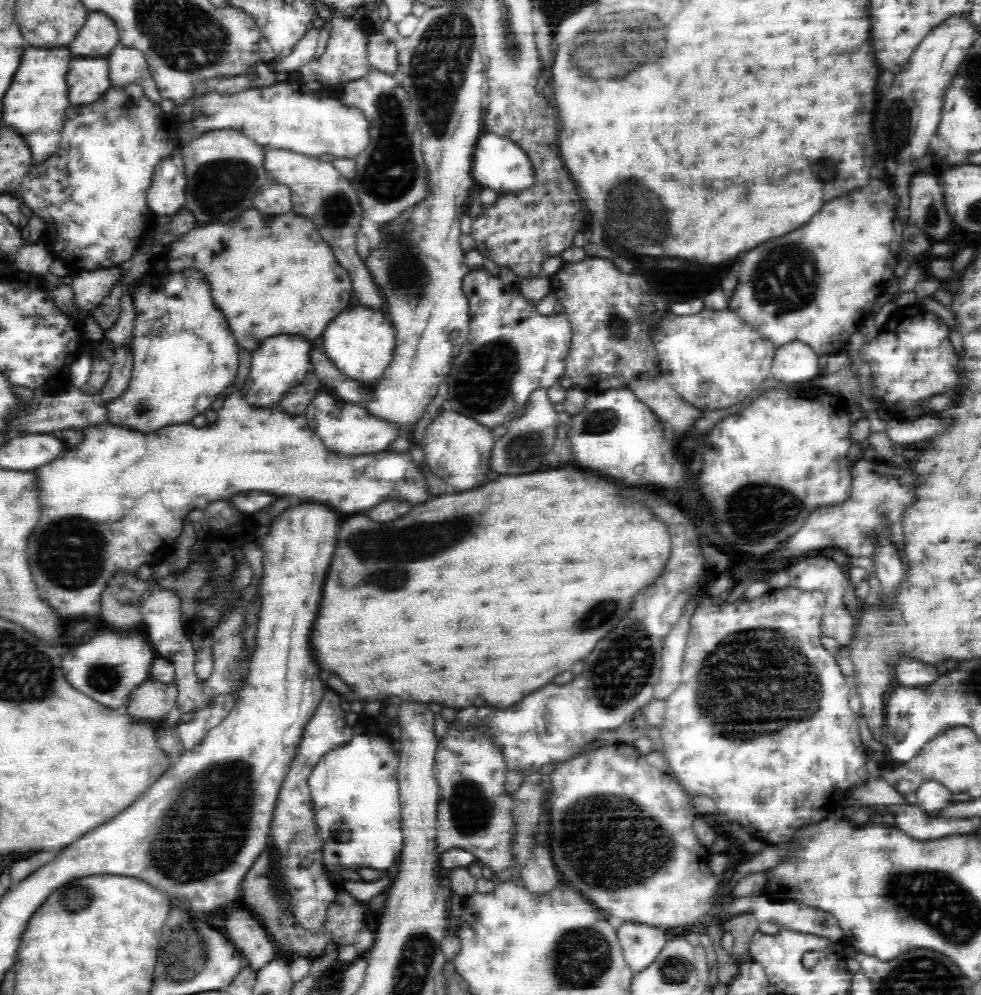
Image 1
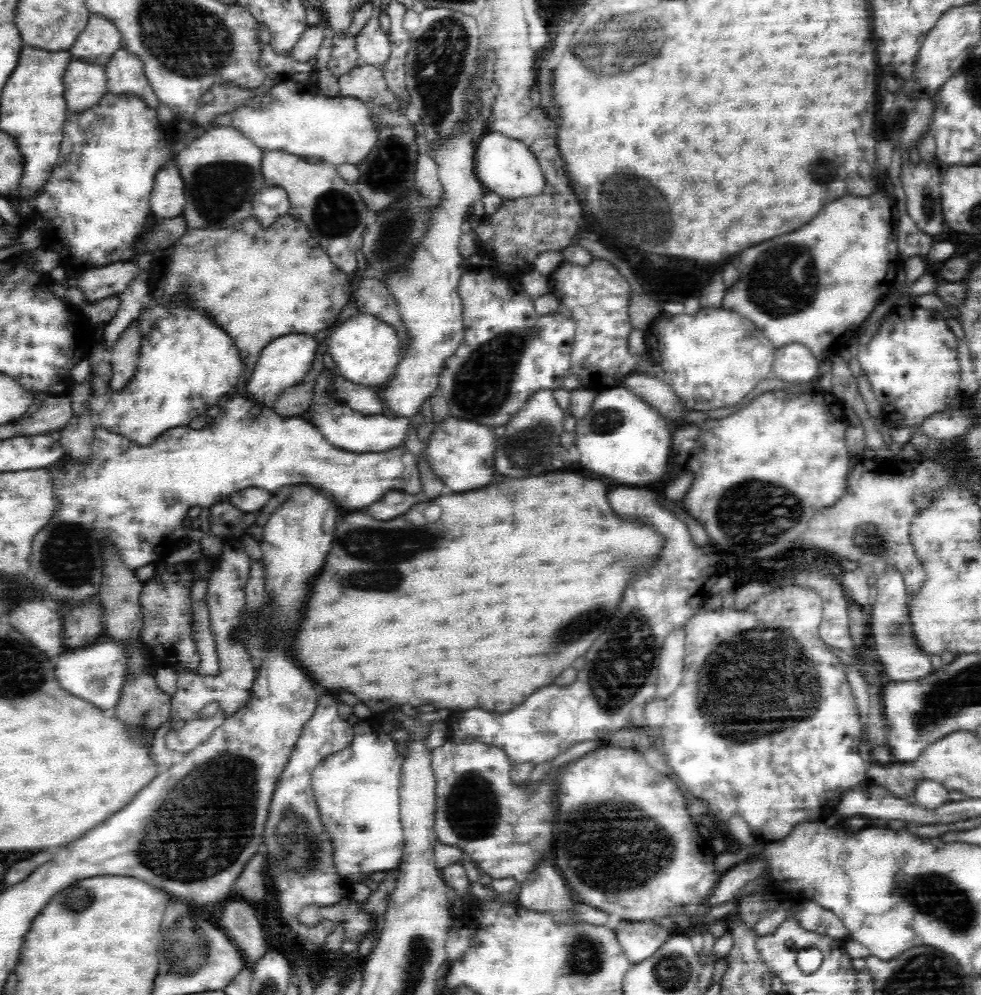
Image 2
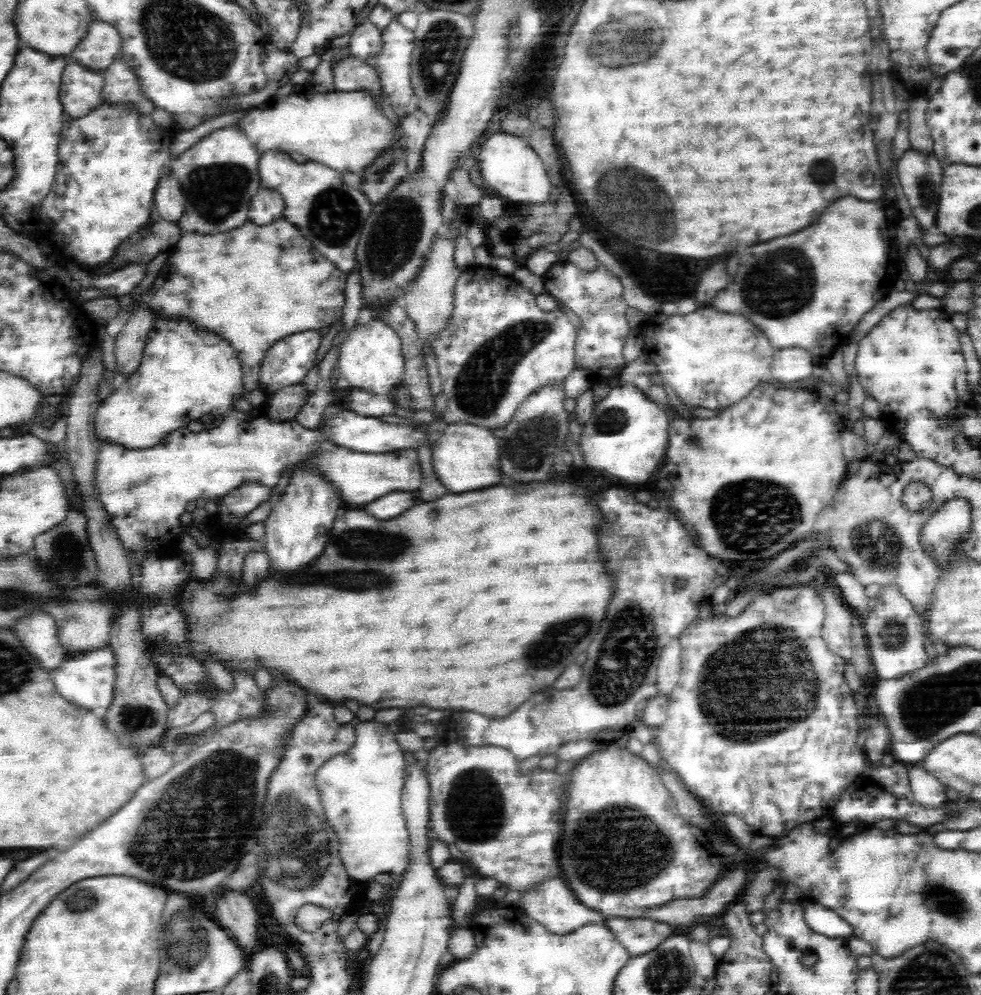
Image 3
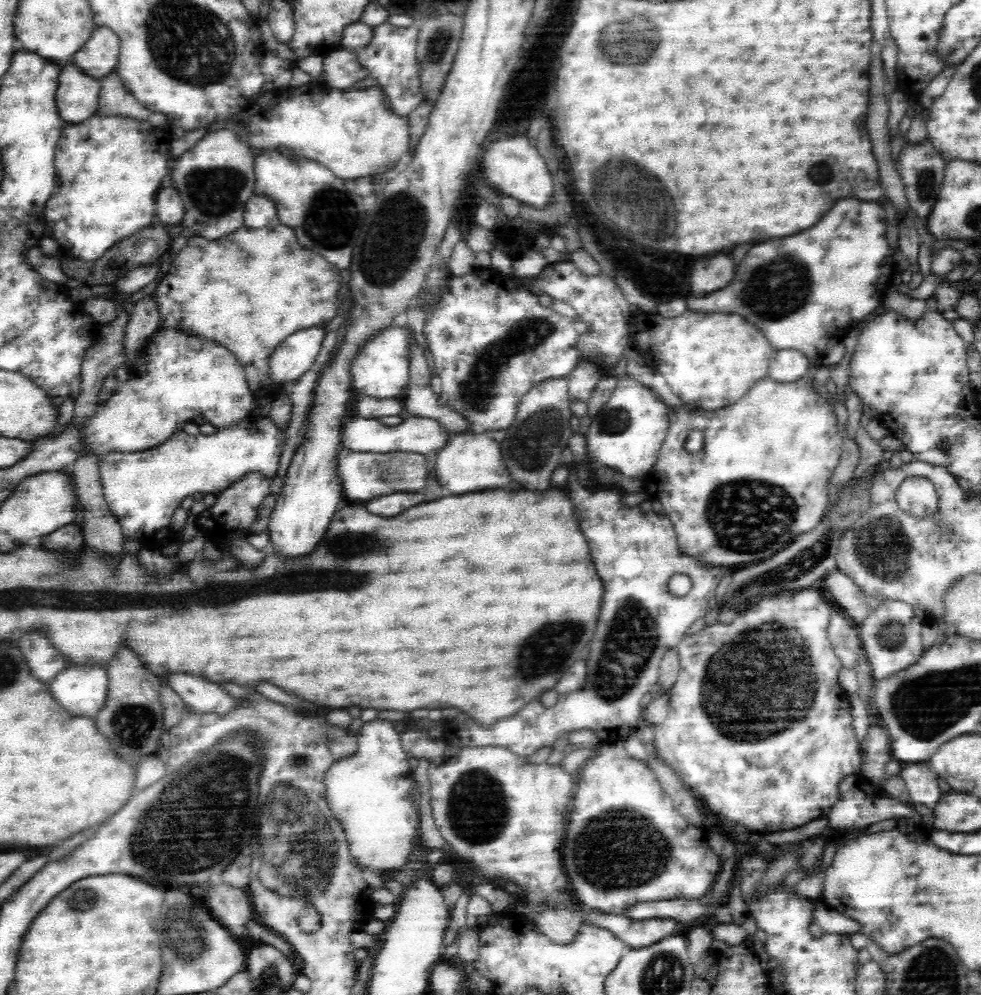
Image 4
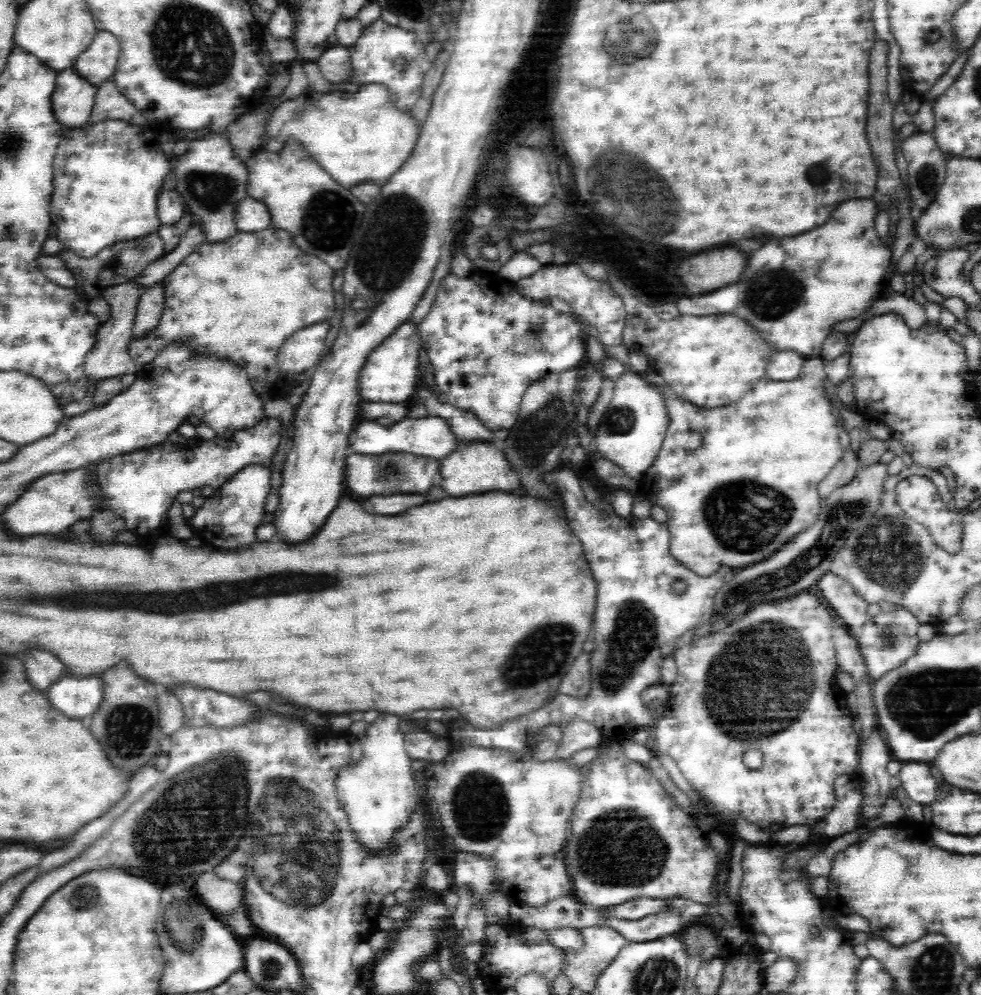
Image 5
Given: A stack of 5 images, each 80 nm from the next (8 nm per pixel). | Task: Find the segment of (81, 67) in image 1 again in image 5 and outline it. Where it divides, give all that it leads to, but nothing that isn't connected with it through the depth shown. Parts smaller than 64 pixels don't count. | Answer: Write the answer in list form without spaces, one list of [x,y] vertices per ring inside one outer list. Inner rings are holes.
[[[74,67],[57,73],[50,102],[54,119],[66,131],[80,128],[89,119],[97,88],[78,76]]]

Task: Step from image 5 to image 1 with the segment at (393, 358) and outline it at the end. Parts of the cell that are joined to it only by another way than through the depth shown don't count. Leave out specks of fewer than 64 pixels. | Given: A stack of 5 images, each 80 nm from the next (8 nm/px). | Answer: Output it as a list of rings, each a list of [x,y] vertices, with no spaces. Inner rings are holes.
[[[350,306],[327,324],[322,334],[325,355],[349,379],[377,383],[390,366],[395,351],[395,328],[391,321],[368,306]]]

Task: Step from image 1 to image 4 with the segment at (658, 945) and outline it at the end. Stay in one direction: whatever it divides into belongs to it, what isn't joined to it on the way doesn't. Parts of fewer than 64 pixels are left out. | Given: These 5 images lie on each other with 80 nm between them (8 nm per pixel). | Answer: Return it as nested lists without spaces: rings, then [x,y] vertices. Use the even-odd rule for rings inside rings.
[[[600,912],[594,914],[594,924],[614,932],[630,948],[656,944],[676,930],[674,919],[630,920],[624,916],[602,916]]]

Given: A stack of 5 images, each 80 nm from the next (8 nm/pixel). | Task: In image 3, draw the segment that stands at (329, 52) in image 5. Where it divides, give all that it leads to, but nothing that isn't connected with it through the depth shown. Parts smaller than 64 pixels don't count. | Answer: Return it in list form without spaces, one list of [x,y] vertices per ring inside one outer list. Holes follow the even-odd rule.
[[[351,54],[342,60],[331,62],[333,83],[335,90],[340,92],[354,92],[367,90],[375,100],[380,100],[380,79],[376,71],[366,61]]]

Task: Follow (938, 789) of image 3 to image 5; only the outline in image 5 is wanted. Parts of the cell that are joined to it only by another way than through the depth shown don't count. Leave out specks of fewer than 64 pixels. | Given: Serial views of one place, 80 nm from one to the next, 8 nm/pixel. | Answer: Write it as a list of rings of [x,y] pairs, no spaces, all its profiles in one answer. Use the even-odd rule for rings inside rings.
[[[901,762],[901,765],[902,768],[896,780],[900,782],[900,786],[906,791],[908,798],[919,805],[930,804],[935,798],[938,786],[938,781],[930,774],[931,763]]]

